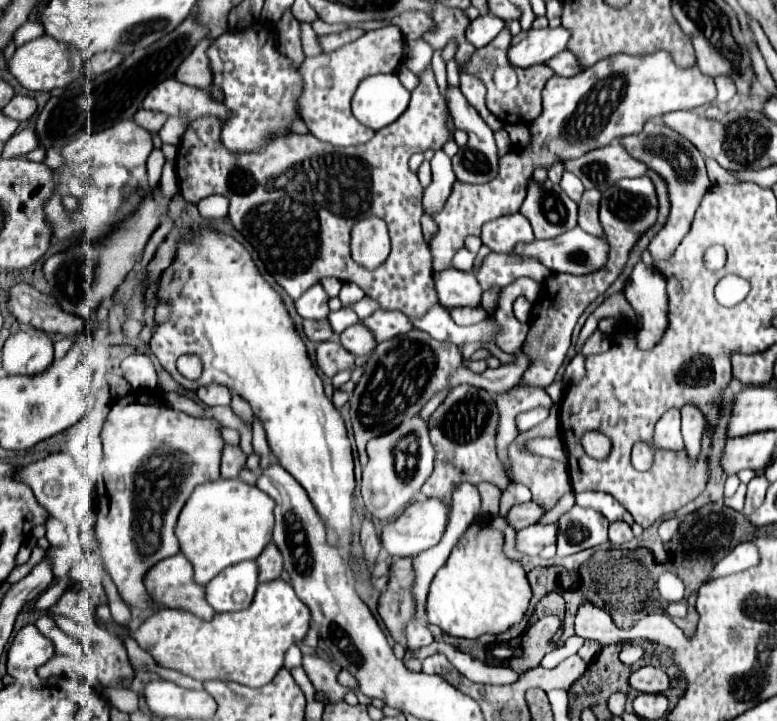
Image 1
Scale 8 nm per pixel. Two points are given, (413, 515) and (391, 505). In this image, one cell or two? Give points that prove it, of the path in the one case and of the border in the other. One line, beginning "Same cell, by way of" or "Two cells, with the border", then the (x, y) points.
Two cells, with the border (383, 522), (396, 518), (396, 516), (398, 516), (398, 514), (401, 514), (407, 507)

